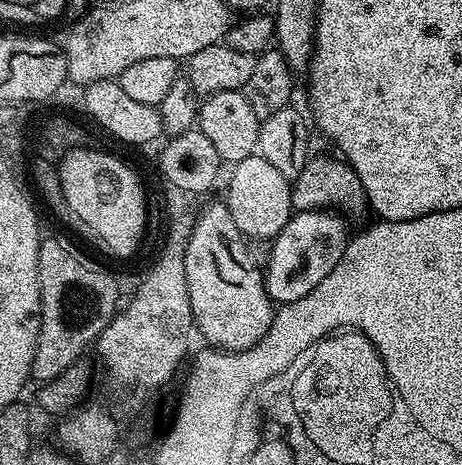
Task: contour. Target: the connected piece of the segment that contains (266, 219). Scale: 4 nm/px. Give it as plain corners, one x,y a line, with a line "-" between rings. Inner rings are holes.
253,154
242,158
231,165
232,177
228,180
228,197
226,203
230,218
234,218
234,226
245,238
271,241
286,226
286,222
294,215
292,206
293,185
266,158

